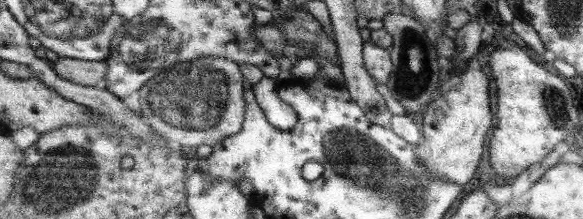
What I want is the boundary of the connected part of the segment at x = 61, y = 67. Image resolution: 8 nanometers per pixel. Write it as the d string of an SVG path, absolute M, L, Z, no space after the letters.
M59 57L52 65L59 77L89 87L102 86L109 71L109 64L106 61L83 61Z

